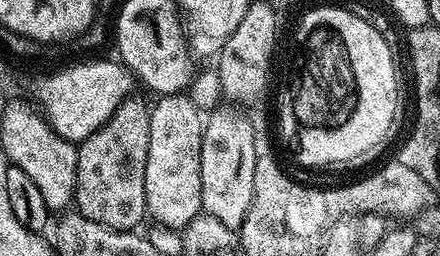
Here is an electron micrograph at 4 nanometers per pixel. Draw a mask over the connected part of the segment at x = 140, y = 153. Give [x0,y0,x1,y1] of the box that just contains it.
[74,98,149,232]

